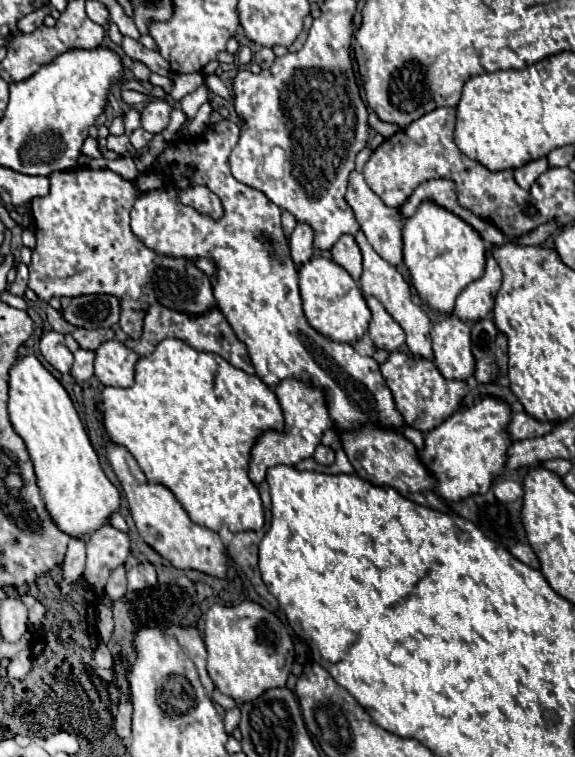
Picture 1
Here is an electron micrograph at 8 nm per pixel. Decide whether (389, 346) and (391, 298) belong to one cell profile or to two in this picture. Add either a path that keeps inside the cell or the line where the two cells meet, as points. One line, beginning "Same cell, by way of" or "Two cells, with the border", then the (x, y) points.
Two cells, with the border (365, 295), (374, 296), (375, 299), (378, 299), (386, 309), (386, 312), (400, 324), (402, 330), (406, 333), (405, 343)

